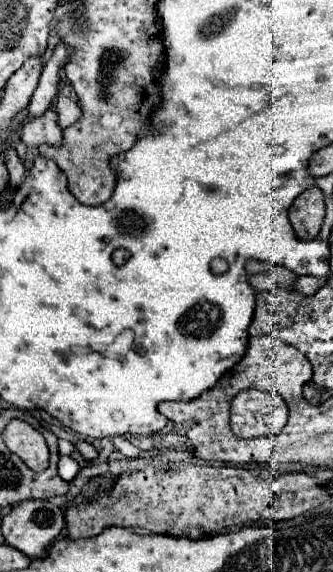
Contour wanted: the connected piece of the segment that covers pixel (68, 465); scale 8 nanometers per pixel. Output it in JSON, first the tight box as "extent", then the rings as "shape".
{"extent":[59,455,79,481],"shape":[[[61,455],[61,457],[59,457],[59,475],[61,475],[65,481],[75,479],[77,469],[79,469],[79,463],[77,463],[73,457],[69,457],[69,455]]]}

